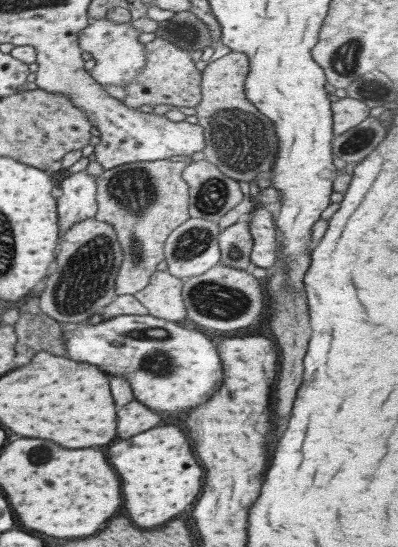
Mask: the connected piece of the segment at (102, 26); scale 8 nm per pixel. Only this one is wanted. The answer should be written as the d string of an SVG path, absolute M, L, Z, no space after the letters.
M100 19L99 21L89 24L79 33L79 46L81 51L87 51L96 59L96 65L89 71L100 85L125 86L125 83L134 81L135 77L141 72L145 66L144 44L138 40L138 32L132 23L114 24L108 19Z

